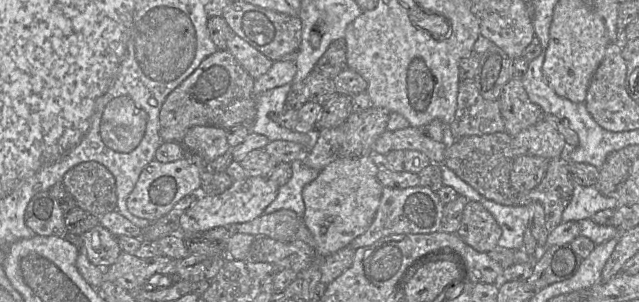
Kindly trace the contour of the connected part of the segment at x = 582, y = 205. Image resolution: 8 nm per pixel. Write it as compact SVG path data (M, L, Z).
M575 185L572 199L562 213L562 222L591 219L598 211L617 207L618 201L604 196L597 186Z

